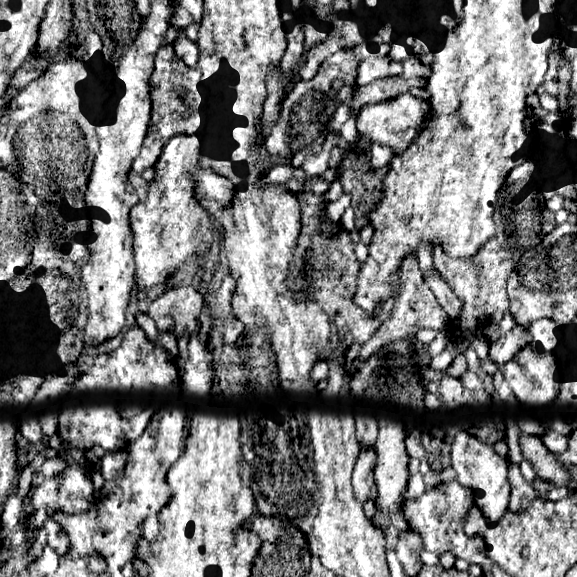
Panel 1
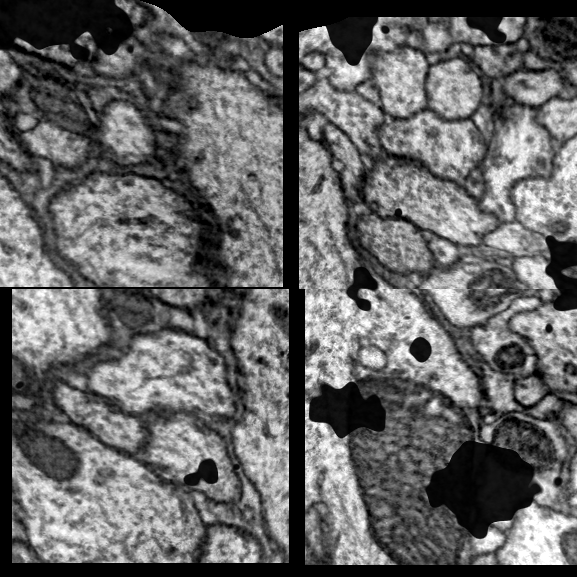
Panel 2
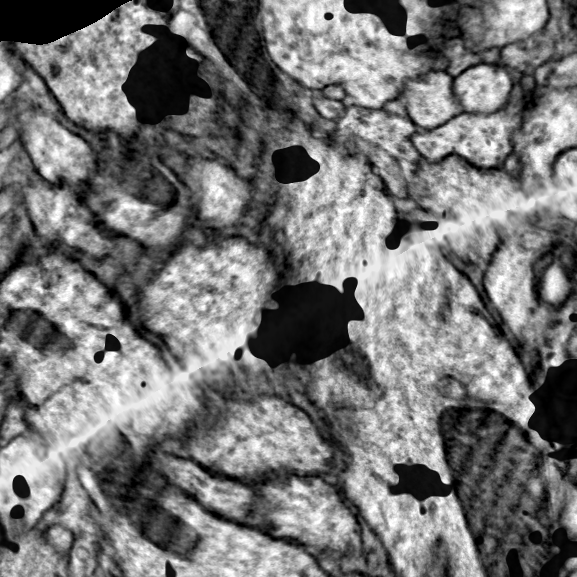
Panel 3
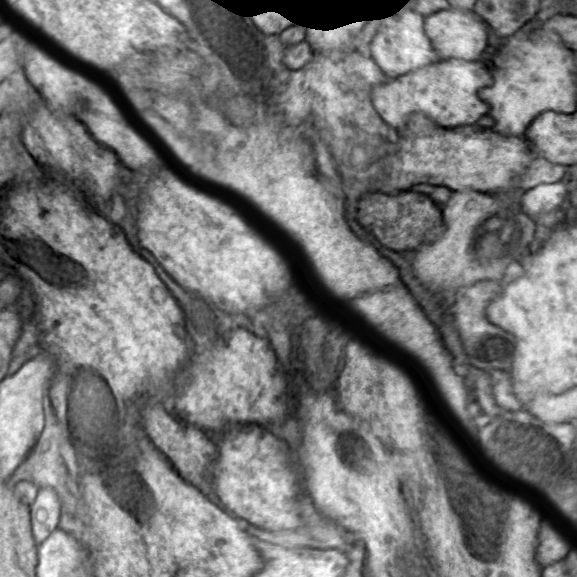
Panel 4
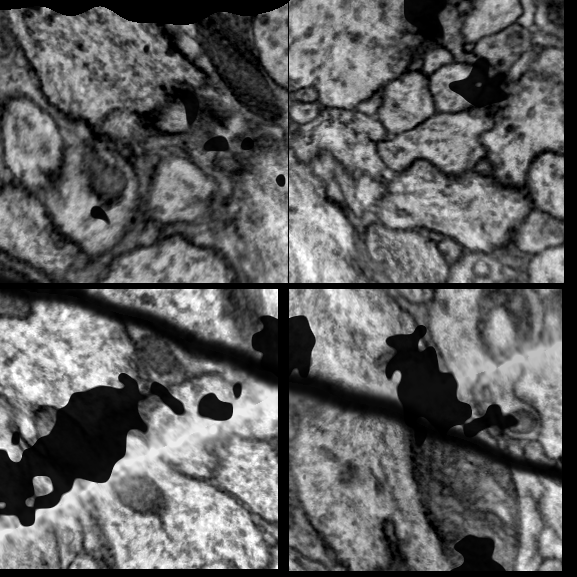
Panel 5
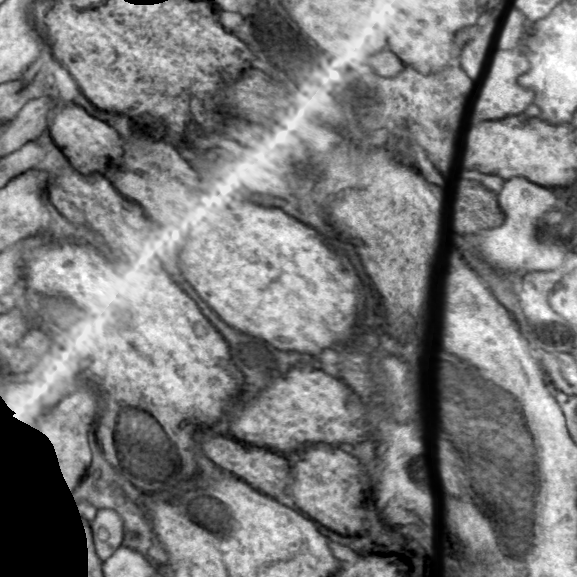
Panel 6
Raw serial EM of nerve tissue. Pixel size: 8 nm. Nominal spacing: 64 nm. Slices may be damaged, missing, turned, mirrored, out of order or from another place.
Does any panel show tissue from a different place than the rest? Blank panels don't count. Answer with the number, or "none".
1

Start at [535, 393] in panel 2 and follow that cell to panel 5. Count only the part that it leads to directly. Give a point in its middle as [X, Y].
[533, 451]

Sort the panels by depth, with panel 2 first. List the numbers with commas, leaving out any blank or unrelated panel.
2, 3, 5, 4, 6

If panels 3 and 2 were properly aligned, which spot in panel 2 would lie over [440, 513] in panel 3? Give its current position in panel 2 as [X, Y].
[330, 477]

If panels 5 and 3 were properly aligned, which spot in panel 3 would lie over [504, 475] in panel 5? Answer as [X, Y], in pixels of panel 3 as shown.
[534, 484]

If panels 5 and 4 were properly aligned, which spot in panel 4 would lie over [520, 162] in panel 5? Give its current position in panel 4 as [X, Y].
[521, 119]

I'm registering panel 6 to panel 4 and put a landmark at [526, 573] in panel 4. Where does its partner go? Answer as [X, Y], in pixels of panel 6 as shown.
[570, 573]

